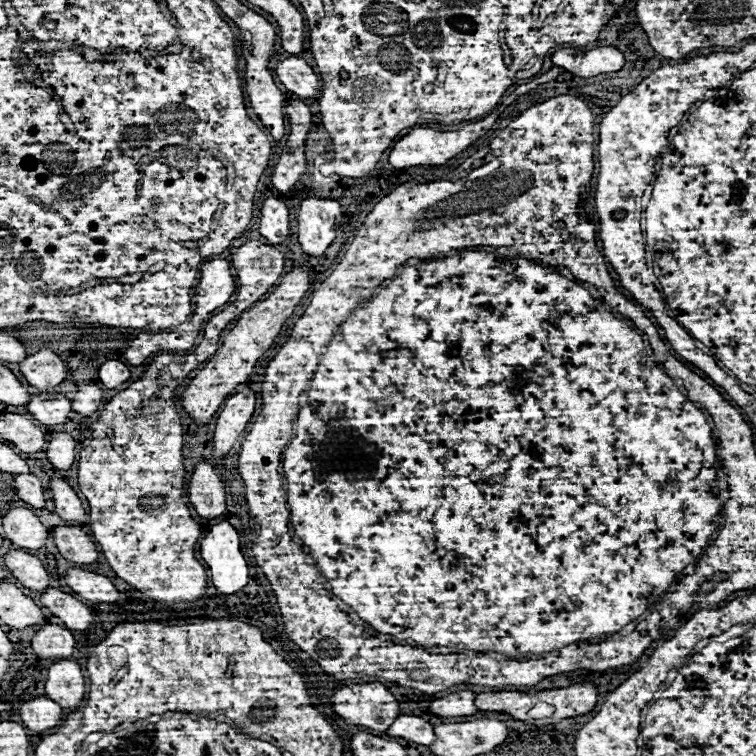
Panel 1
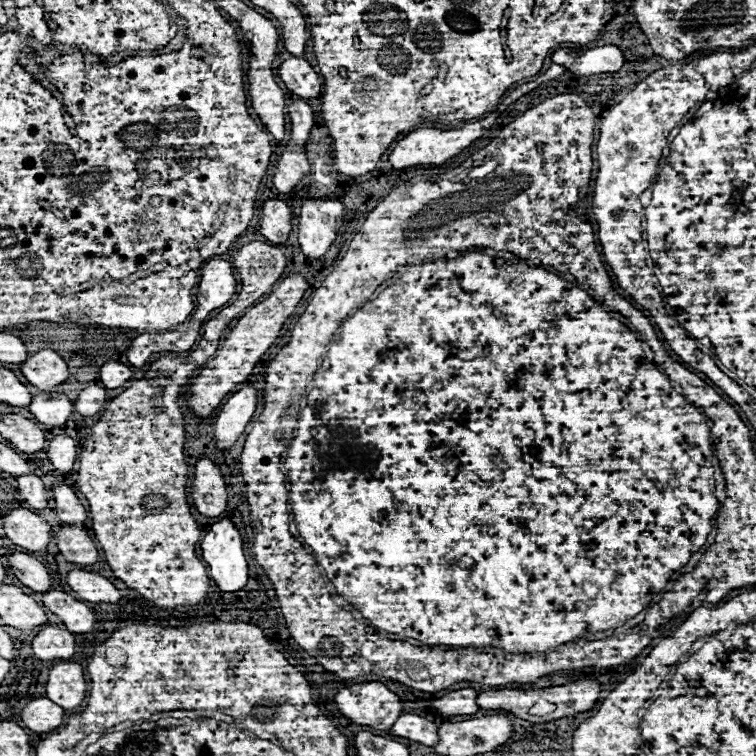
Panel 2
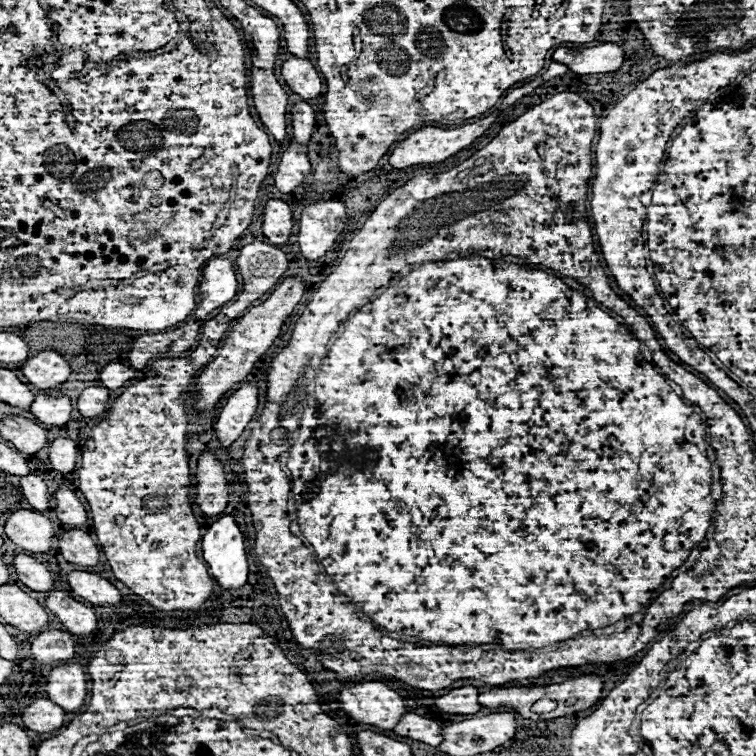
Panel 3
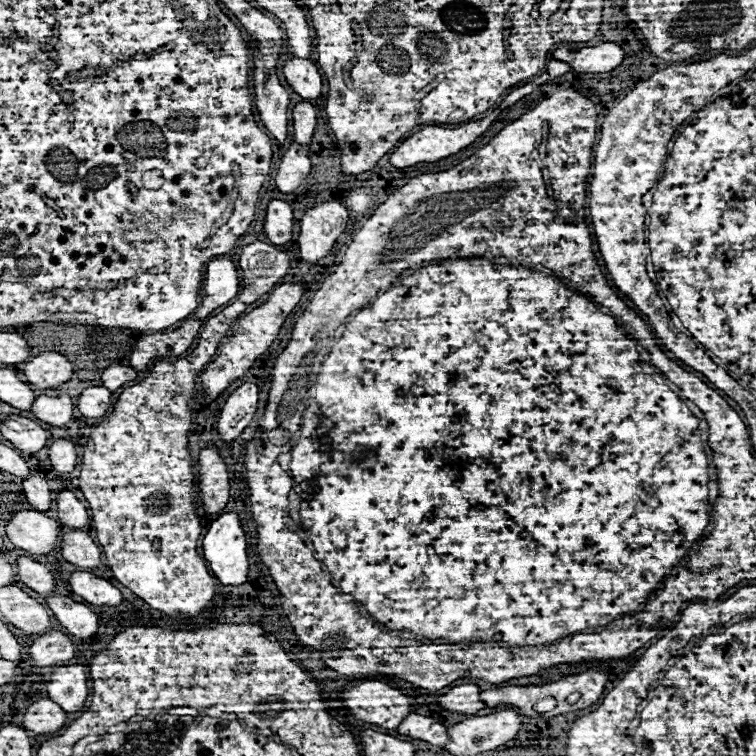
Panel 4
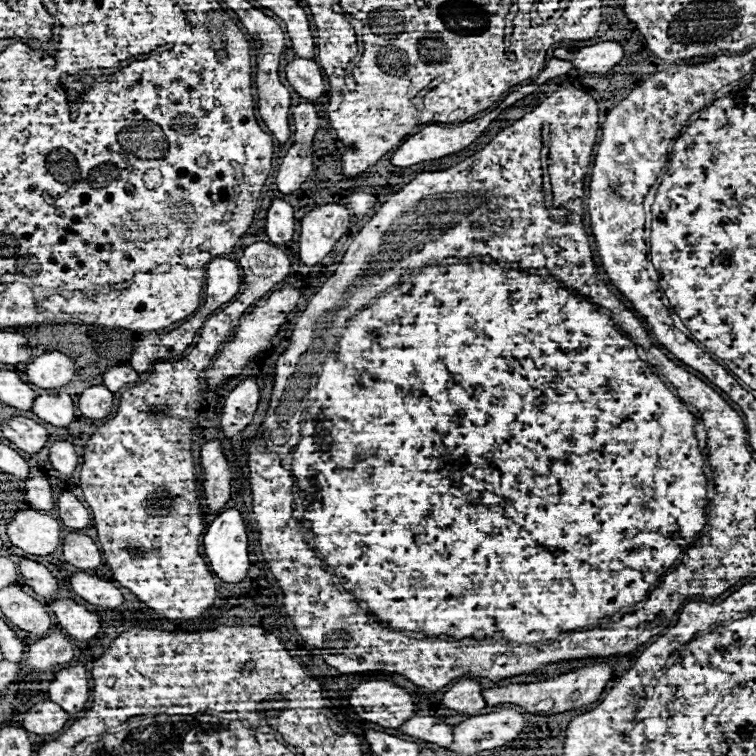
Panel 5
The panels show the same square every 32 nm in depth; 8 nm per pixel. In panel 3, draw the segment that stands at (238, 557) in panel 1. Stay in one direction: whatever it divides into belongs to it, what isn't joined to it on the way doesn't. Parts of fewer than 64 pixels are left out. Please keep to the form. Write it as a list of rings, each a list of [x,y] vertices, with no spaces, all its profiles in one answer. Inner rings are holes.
[[[222,516],[208,528],[202,538],[202,550],[212,578],[224,590],[236,590],[246,584],[248,562],[244,554],[244,538],[234,516]]]

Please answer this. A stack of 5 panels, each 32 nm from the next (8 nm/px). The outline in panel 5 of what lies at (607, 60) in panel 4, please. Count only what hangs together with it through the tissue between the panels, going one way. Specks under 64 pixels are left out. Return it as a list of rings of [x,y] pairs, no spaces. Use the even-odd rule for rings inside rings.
[[[598,42],[594,46],[578,48],[576,52],[566,48],[556,48],[554,56],[560,60],[572,62],[574,68],[580,72],[604,74],[624,58],[624,50],[618,42]]]

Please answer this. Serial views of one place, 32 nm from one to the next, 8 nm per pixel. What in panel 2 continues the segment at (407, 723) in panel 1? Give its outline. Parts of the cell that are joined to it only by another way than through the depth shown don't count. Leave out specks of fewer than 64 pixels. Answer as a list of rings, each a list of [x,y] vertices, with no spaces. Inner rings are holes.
[[[402,714],[396,720],[396,724],[390,728],[390,734],[408,738],[412,742],[420,742],[424,746],[432,746],[438,742],[436,724],[422,716],[416,716],[416,714]]]

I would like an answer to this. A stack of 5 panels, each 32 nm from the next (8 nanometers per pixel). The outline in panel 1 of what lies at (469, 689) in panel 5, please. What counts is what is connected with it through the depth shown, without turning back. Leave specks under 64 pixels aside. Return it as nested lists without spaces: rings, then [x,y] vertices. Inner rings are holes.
[[[454,692],[440,700],[430,702],[430,714],[438,718],[456,718],[456,716],[472,716],[476,714],[474,706],[474,692]]]

